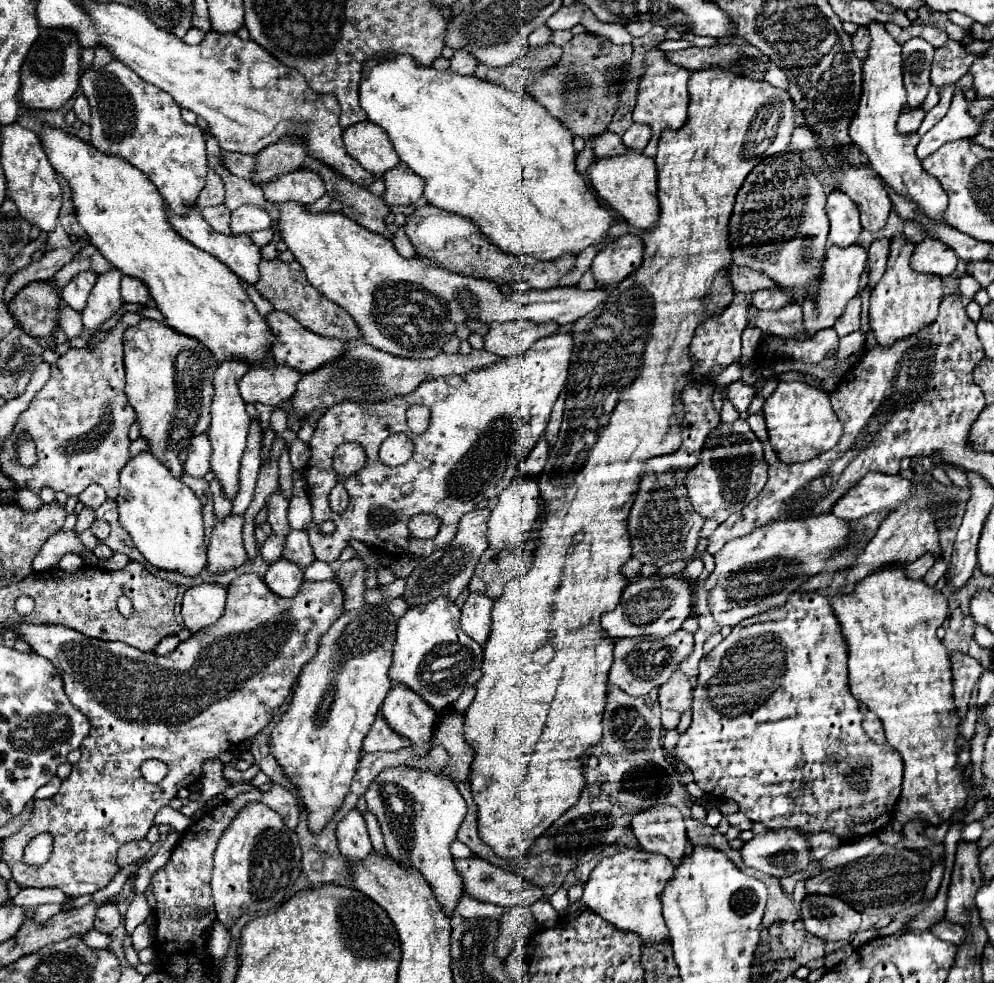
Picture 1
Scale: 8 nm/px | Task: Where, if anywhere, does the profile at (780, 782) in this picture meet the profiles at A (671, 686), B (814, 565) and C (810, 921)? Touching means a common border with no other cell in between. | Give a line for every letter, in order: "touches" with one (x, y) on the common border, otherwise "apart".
A: touches (692, 698)
B: touches (768, 609)
C: apart

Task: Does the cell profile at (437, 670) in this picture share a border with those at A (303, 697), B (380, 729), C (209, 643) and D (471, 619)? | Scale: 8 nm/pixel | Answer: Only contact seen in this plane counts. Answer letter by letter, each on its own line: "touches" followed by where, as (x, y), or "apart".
A: touches (392, 653)
B: apart
C: apart
D: touches (465, 631)

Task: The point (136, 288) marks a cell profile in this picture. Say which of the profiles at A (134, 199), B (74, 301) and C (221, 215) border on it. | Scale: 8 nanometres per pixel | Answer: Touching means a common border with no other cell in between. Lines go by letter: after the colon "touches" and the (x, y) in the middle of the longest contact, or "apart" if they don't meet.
A: touches (141, 281)
B: apart
C: apart

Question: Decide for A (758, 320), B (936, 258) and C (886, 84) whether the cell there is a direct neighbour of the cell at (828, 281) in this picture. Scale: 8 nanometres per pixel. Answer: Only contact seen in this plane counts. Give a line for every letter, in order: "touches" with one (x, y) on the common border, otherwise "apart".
A: touches (802, 319)
B: apart
C: apart

